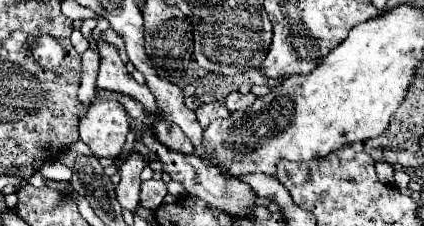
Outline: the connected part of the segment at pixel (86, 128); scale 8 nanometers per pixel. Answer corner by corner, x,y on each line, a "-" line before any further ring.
95,101
79,123
79,137
95,157
119,157
127,133
129,115
119,101

